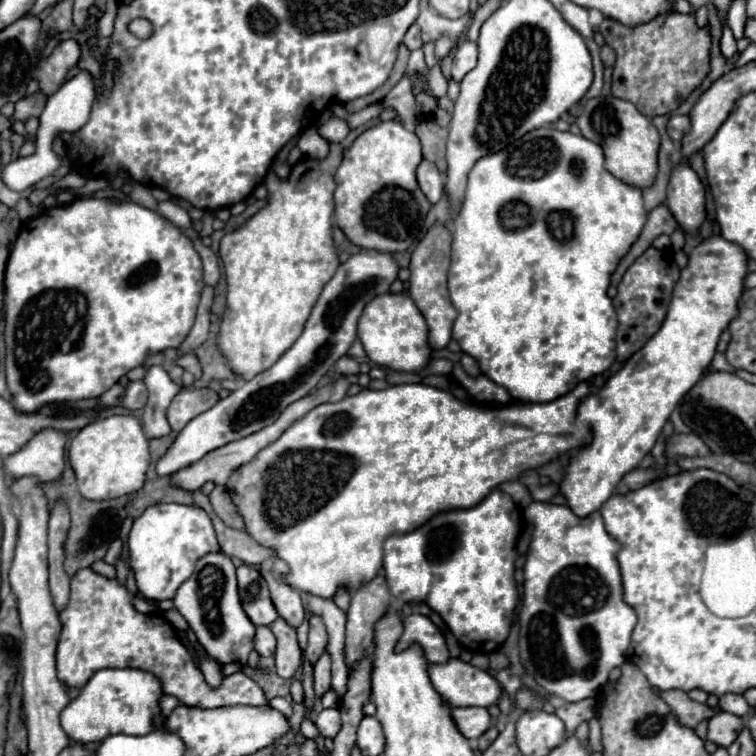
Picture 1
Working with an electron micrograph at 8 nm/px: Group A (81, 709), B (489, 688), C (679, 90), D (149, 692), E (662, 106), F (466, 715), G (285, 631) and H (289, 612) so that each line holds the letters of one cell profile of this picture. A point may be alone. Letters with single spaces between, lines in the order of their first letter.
A D
B
C E
F
G
H

